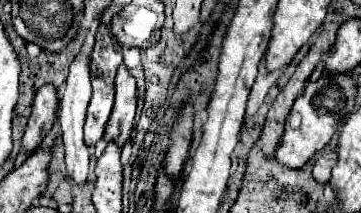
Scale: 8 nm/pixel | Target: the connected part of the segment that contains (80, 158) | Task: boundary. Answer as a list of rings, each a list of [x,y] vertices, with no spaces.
[[[85,43],[79,57],[73,61],[71,73],[65,81],[65,89],[61,89],[61,111],[59,111],[67,177],[71,177],[73,183],[79,187],[85,185],[87,169],[89,169],[89,153],[87,153],[87,145],[83,141],[83,125],[85,125],[85,111],[87,111],[89,99],[91,99],[91,81],[89,81],[89,55],[91,55],[91,51],[93,51],[93,43]]]

